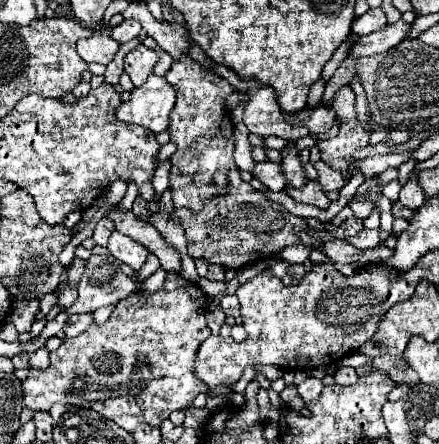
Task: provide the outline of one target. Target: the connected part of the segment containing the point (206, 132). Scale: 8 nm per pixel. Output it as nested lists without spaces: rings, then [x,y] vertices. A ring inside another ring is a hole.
[[[188,53],[172,63],[164,75],[174,87],[178,87],[178,99],[170,113],[170,141],[176,145],[176,153],[170,157],[170,191],[174,207],[186,207],[196,213],[206,201],[218,197],[228,189],[228,185],[218,187],[212,179],[216,173],[230,173],[238,169],[234,163],[234,123],[230,111],[226,109],[226,99],[234,91],[232,85],[210,73],[206,67],[196,63]]]

